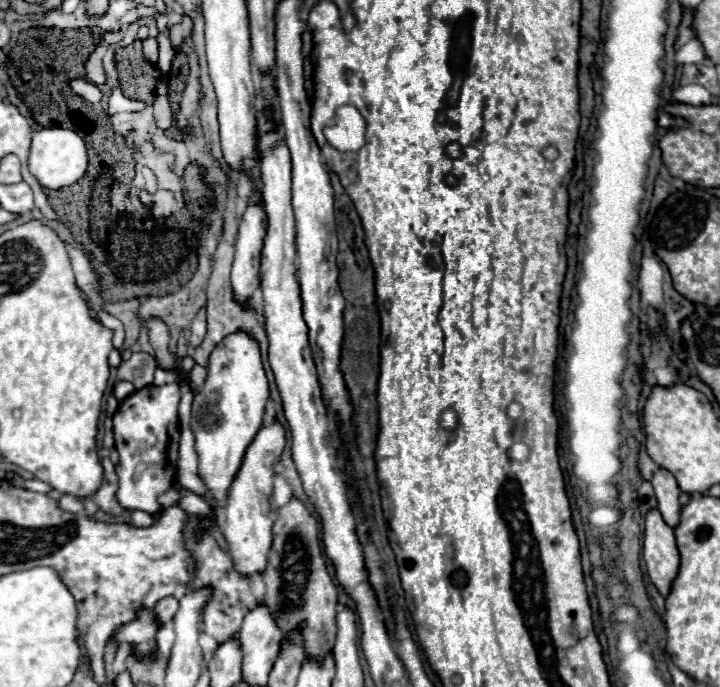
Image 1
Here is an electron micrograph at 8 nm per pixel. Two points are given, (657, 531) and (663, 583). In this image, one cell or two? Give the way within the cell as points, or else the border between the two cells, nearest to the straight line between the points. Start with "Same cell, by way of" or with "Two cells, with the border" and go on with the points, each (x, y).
Same cell, by way of (669, 573)

